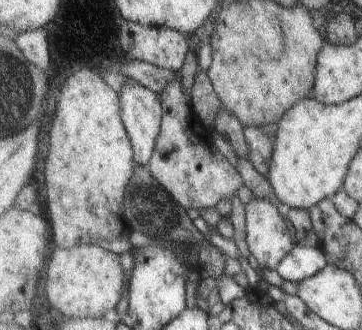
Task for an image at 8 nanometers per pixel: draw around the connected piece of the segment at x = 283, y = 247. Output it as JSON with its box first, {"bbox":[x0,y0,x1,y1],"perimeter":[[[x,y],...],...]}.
{"bbox":[248,197,297,269],"perimeter":[[[256,197],[248,205],[248,219],[251,253],[264,269],[277,269],[297,246],[285,213],[276,203]]]}

